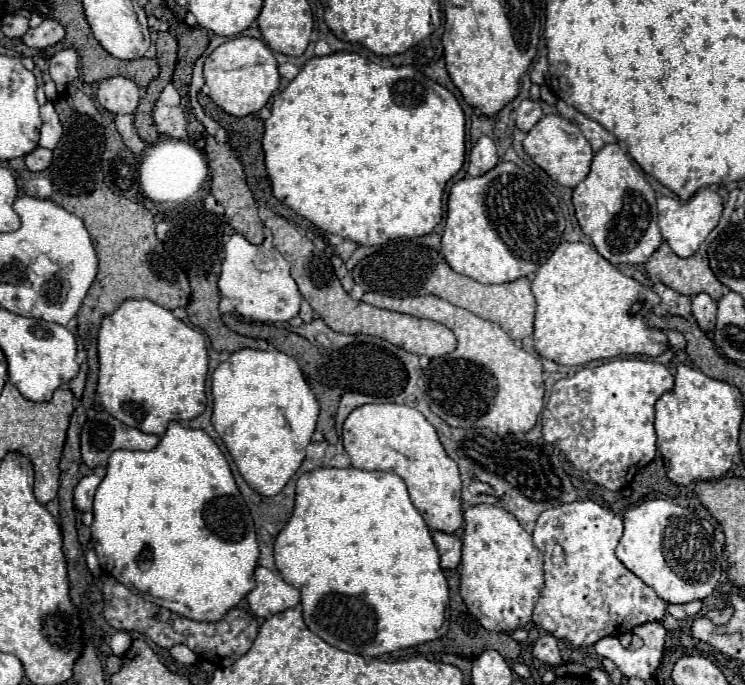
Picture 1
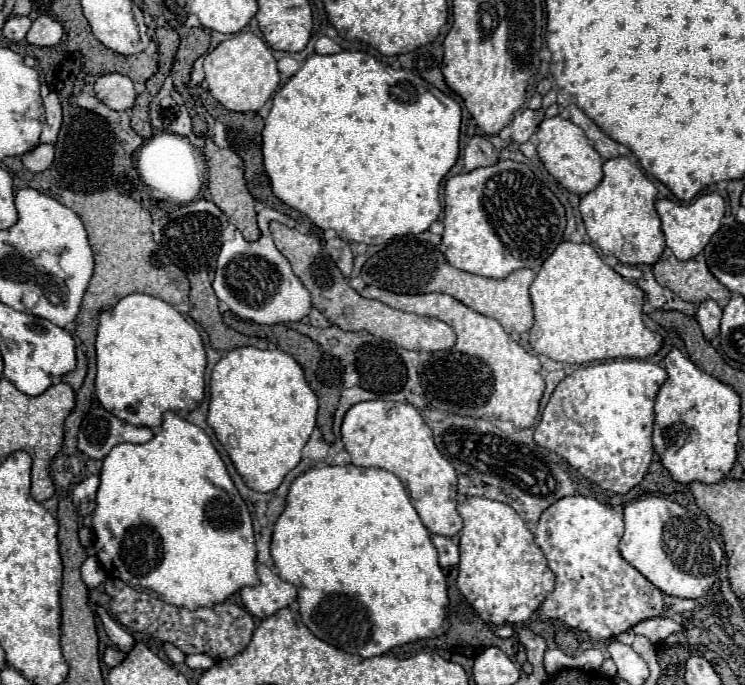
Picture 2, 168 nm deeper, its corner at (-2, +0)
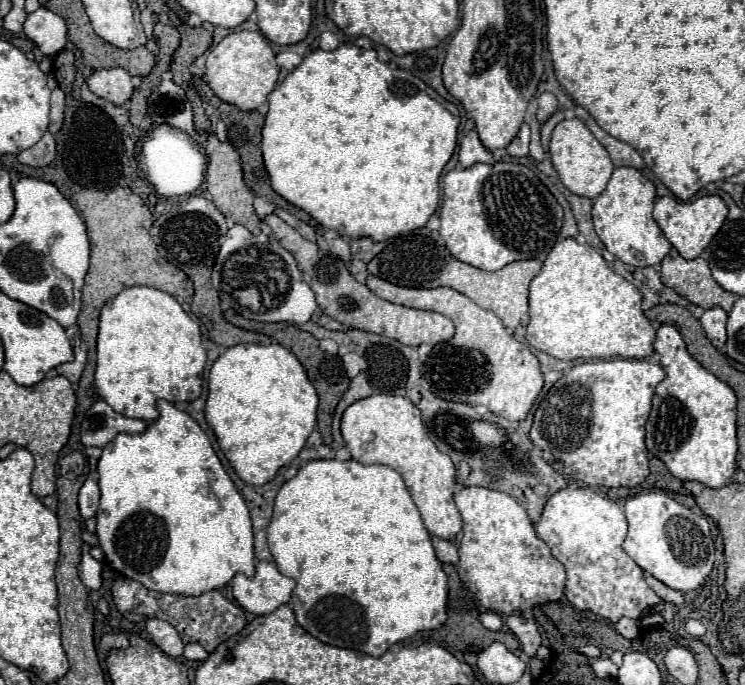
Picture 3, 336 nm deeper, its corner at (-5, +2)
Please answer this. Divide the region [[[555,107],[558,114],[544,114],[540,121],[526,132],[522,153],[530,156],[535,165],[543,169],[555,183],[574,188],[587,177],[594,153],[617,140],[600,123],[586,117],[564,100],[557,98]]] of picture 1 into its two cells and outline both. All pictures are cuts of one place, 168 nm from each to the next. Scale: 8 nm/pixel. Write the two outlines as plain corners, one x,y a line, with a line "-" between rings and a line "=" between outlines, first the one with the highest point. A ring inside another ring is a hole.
557,98
555,107
560,116
564,116
568,121
579,127
584,137
590,142
593,151
600,151
600,148
604,147
604,145
617,142
616,137
606,131
600,123
586,117
571,105
566,104
564,100
=
544,114
540,121
526,132
525,137
522,153
530,156
535,165
543,169
555,183
574,188
587,177
595,151
592,150
590,142
584,137
579,127
564,116

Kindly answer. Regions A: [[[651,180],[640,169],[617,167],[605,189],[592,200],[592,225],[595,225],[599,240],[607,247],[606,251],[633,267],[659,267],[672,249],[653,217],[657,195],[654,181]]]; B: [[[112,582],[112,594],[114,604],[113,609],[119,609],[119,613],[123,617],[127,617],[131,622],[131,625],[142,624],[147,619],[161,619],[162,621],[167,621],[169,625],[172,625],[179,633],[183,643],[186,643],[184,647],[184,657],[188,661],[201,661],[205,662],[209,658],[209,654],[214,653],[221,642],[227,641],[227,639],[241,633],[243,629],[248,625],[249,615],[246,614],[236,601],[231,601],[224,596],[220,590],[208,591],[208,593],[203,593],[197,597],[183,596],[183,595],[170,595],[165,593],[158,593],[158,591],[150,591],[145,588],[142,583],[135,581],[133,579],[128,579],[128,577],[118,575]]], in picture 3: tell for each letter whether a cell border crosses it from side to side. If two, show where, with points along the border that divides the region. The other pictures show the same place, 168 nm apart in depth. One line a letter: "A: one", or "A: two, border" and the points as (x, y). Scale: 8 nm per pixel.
A: one
B: two, border (186, 644), (196, 642), (209, 653)

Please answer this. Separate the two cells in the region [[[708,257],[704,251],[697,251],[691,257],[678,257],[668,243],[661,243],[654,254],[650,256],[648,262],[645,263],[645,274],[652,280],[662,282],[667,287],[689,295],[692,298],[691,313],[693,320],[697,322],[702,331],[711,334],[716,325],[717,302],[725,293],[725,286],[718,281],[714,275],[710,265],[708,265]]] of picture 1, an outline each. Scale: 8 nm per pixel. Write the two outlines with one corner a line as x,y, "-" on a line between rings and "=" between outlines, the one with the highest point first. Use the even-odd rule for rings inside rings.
661,243
658,249
654,251
654,254
650,256
648,262
645,263
645,274
652,280
657,282
662,282
667,287
682,293
682,295
689,295
692,297
698,295
698,293
706,293
714,301
718,302
718,299
721,298
725,293
725,286
718,281
716,275
714,275
710,265
708,265
708,257
704,251
697,251
691,257
683,258
678,257
668,243
=
698,293
691,297
691,313
702,331
711,334
716,325
717,302
706,293

